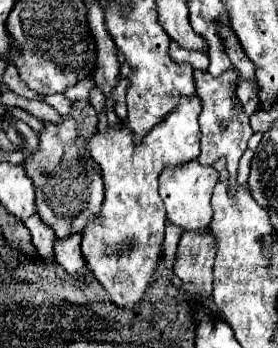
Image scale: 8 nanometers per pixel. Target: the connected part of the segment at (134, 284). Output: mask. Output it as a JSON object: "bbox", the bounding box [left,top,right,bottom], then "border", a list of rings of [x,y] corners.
{"bbox":[81,94,201,310],"border":[[[197,94],[181,96],[175,110],[165,116],[141,140],[139,146],[133,142],[132,131],[125,120],[121,120],[121,126],[109,124],[105,132],[97,130],[87,142],[91,158],[101,168],[105,200],[95,220],[87,222],[83,228],[81,250],[95,278],[105,286],[111,300],[125,310],[135,310],[139,298],[151,282],[153,268],[161,254],[167,218],[159,195],[159,174],[165,166],[179,166],[181,162],[185,164],[199,156],[199,114],[201,98]]]}

